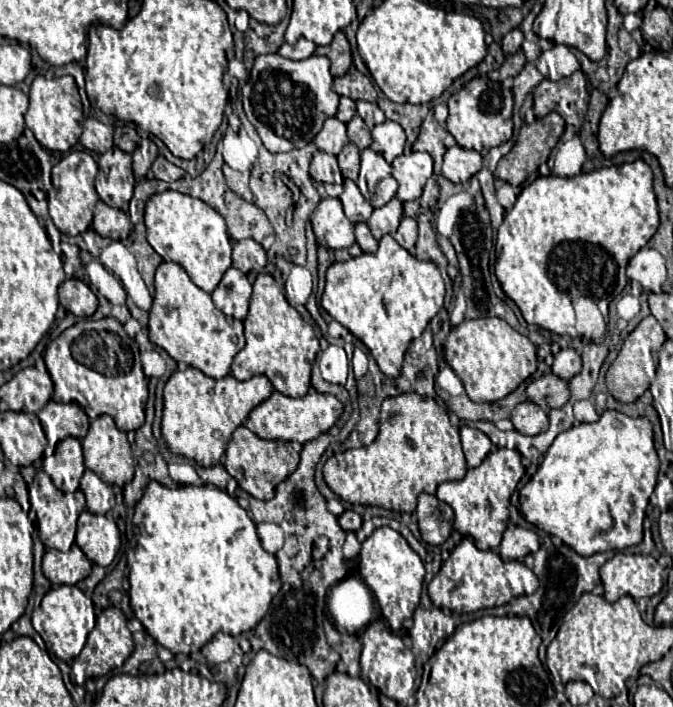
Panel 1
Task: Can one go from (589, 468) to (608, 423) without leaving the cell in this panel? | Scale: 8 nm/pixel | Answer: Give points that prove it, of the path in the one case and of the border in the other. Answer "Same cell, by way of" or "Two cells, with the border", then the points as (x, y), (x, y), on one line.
Same cell, by way of (611, 449)

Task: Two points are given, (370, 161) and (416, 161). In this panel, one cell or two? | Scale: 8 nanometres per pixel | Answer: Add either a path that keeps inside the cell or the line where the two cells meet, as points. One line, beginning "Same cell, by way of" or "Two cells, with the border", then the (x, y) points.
Two cells, with the border (390, 163), (393, 169), (393, 176), (395, 177), (395, 180), (397, 180), (398, 182), (398, 190), (396, 197)

